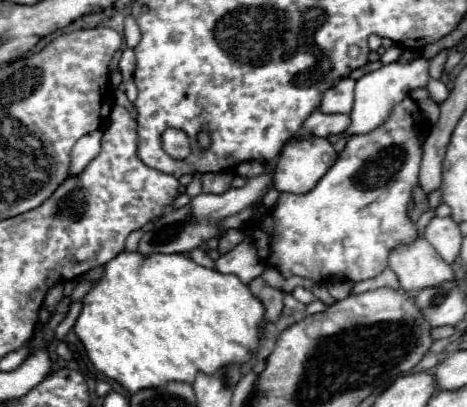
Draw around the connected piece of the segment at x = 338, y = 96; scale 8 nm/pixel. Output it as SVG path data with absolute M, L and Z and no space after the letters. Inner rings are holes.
M342 79L338 85L330 87L320 103L322 113L350 113L354 107L354 79Z

